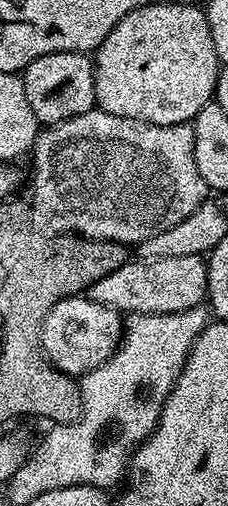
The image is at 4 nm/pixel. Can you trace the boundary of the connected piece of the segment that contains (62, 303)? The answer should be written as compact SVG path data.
M80 295L61 299L47 312L39 340L43 347L43 356L54 369L79 379L84 373L91 373L101 367L115 354L123 339L124 328L125 321L119 310Z

